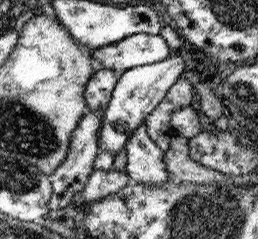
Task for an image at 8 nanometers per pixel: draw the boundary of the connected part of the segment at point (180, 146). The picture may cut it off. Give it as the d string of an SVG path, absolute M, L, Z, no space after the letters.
M177 133L171 137L170 147L164 153L164 163L176 182L194 185L237 185L231 175L207 168L195 162L188 151L188 139Z

